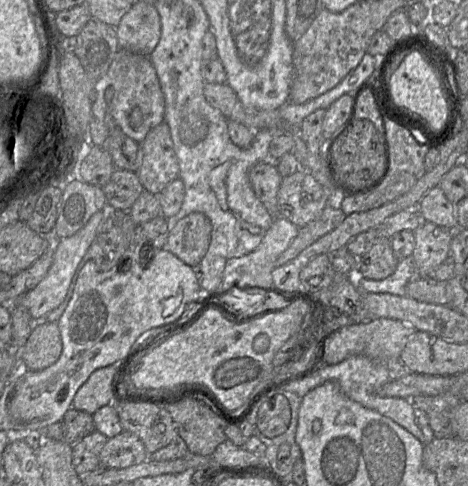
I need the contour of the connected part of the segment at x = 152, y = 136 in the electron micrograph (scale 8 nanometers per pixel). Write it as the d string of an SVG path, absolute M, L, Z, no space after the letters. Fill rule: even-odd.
M163 122L152 128L139 146L139 166L135 173L145 191L159 194L180 174L169 126Z

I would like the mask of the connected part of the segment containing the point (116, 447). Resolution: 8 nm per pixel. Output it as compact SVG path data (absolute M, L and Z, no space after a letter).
M123 431L107 440L100 452L100 466L108 469L124 469L138 465L149 455L142 441L134 434Z

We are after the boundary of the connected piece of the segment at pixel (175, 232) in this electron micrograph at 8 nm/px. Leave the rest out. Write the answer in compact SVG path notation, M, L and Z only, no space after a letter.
M192 212L171 226L164 250L169 250L189 266L200 263L210 245L212 223L202 212Z

